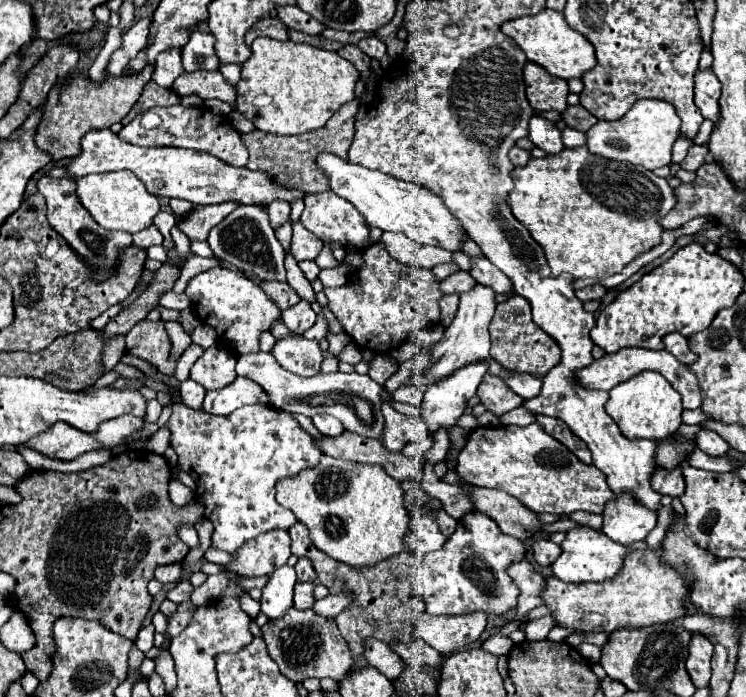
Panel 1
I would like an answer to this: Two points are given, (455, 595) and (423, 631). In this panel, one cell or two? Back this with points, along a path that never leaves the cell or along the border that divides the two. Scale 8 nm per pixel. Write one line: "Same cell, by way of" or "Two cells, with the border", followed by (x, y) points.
Two cells, with the border (427, 613), (432, 616), (459, 616), (473, 614), (474, 612), (484, 612), (484, 614), (488, 615)

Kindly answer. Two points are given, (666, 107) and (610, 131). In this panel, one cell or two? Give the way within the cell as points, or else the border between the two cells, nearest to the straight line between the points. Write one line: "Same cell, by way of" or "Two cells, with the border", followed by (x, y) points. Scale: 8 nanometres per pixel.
Same cell, by way of (650, 127), (627, 139)

